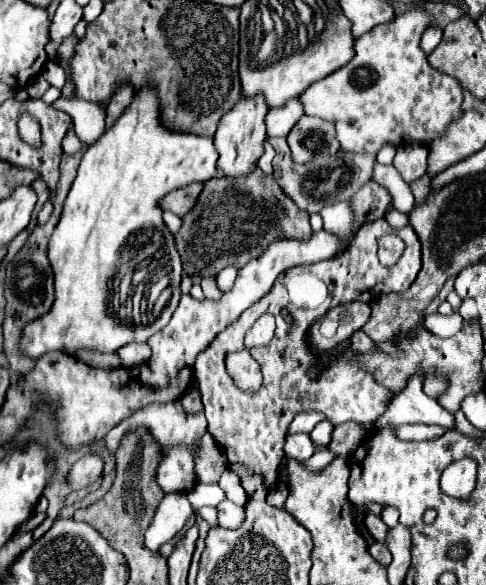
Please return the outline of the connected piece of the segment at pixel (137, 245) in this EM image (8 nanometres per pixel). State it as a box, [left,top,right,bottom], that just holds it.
[19,86,217,358]

